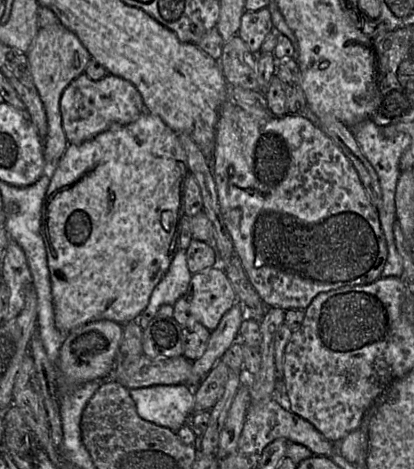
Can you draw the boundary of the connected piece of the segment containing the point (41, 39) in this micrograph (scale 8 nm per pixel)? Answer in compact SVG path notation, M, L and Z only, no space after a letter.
M62 24L39 28L37 36L26 56L33 82L38 90L47 116L48 133L43 141L45 161L43 175L48 175L52 178L54 170L69 144L62 124L61 97L66 87L78 76L85 73L85 69L92 57L78 36Z

